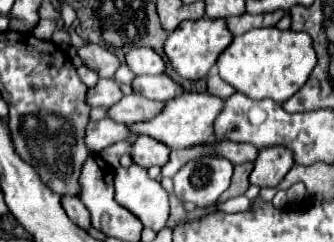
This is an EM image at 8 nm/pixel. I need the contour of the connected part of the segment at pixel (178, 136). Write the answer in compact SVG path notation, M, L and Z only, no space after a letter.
M182 93L172 101L166 101L164 109L152 119L132 123L128 129L136 135L148 135L156 141L164 141L164 145L170 149L186 149L188 145L212 143L212 119L216 119L216 113L220 113L220 105L222 99L210 93Z

